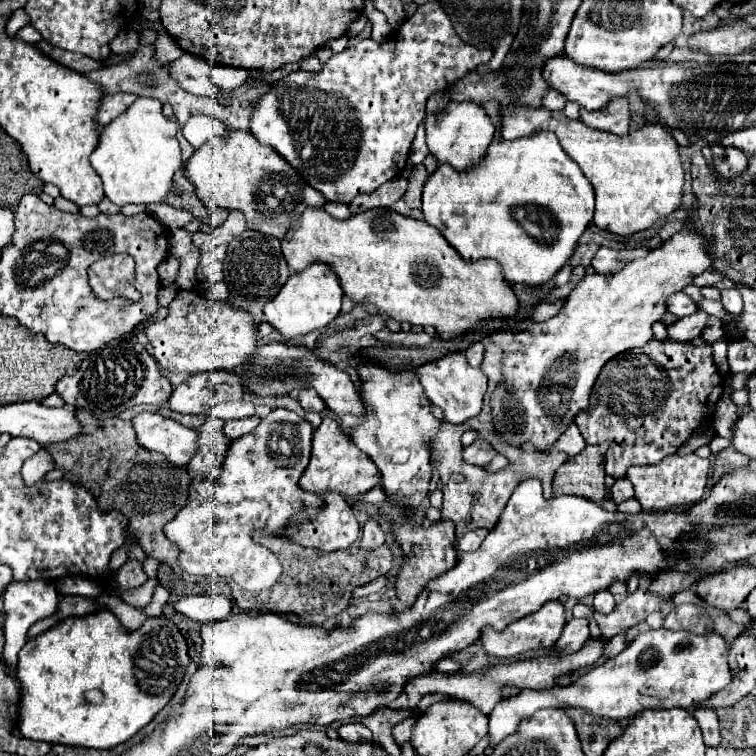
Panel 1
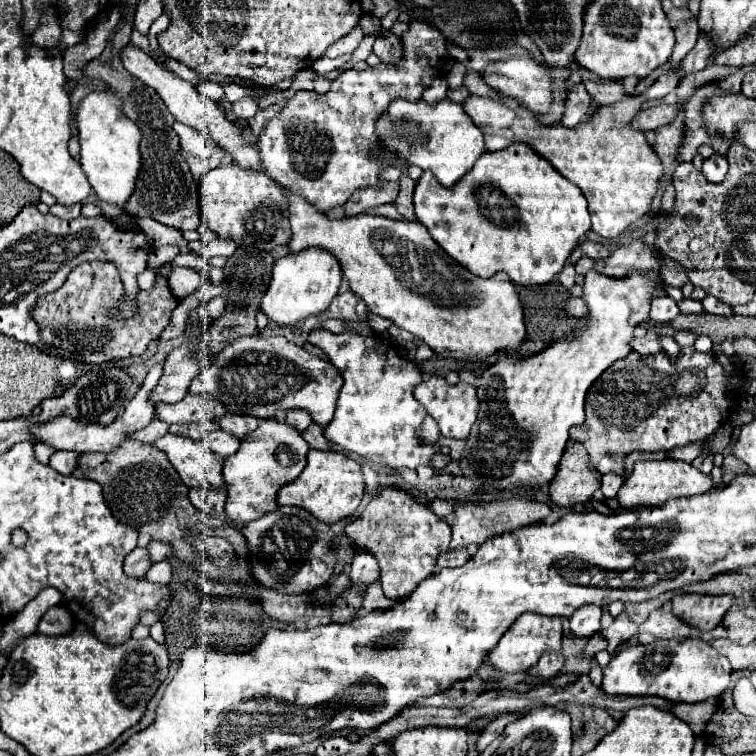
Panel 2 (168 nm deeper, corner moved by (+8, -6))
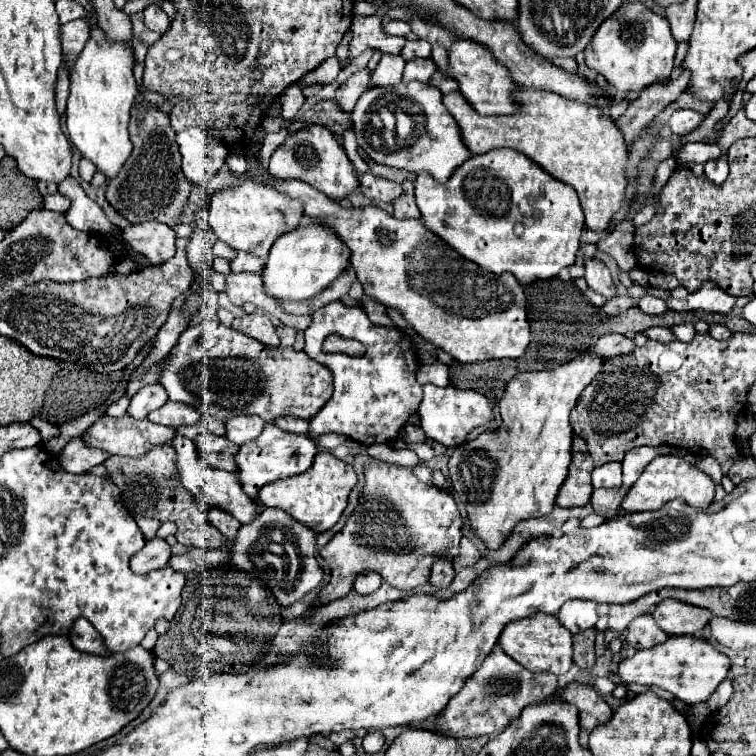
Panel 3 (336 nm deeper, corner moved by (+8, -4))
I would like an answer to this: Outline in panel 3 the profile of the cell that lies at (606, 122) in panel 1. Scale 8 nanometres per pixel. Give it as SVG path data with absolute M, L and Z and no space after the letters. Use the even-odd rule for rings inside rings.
M675 110L673 116L669 118L669 128L675 132L675 134L689 134L691 130L695 130L701 122L701 114L695 112L695 110Z

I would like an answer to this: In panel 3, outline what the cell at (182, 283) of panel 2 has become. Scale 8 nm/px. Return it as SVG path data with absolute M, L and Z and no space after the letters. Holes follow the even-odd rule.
M159 222L129 224L121 230L123 240L151 264L163 264L175 256L175 232Z

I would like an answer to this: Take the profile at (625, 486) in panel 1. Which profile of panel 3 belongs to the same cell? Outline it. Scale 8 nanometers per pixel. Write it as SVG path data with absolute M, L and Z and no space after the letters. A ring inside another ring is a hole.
M603 464L595 468L593 488L605 488L605 490L621 488L621 464Z

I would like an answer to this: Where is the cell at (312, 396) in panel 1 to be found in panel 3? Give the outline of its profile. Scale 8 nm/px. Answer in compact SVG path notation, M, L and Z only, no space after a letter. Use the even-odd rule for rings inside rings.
M281 416L275 420L275 424L279 428L283 428L285 432L293 432L293 434L307 434L309 432L309 422L297 416Z

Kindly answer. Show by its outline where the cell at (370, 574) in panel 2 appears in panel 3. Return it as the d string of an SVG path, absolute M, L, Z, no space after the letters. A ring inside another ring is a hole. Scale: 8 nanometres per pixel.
M365 572L365 574L357 574L355 576L355 584L353 588L361 594L369 594L369 592L375 592L379 586L381 586L381 576L377 572Z

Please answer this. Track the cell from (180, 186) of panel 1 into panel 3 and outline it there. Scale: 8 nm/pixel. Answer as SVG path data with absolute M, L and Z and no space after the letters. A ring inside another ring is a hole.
M137 100L131 108L129 134L135 146L133 154L125 162L125 168L119 172L117 180L109 182L105 198L131 224L157 220L173 228L181 222L181 214L191 192L191 182L181 172L181 152L179 144L175 142L177 134L171 128L169 114L155 106L145 106L141 100Z

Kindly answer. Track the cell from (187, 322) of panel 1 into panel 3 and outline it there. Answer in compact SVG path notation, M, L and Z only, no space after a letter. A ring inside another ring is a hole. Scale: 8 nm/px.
M155 382L151 386L141 388L133 398L131 398L131 406L127 410L129 416L133 418L145 418L149 412L161 408L167 402L167 392L163 388L163 384Z

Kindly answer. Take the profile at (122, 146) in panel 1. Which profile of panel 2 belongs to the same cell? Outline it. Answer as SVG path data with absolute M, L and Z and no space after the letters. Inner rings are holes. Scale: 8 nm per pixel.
M91 90L77 106L75 128L81 144L81 166L99 200L123 206L133 194L137 174L141 170L139 128L123 114L123 100L111 90Z

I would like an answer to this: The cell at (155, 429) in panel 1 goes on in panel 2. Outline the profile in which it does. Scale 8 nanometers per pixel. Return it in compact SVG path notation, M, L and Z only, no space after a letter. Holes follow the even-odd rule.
M167 434L161 436L155 446L167 454L173 468L189 488L225 488L221 476L223 458L217 458L203 440Z

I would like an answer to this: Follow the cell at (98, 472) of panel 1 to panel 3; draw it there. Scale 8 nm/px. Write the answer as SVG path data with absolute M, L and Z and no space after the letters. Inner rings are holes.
M153 446L147 454L143 456L137 456L137 458L123 458L123 456L109 456L105 462L103 462L105 470L107 470L107 476L113 480L113 484L119 488L119 502L123 504L123 508L131 514L131 516L145 516L145 518L155 518L159 522L175 522L179 526L177 530L177 540L183 542L183 544L189 544L189 542L203 542L205 540L205 532L207 532L207 540L211 540L213 536L213 528L207 518L207 511L209 508L215 506L207 506L203 502L199 502L189 490L183 488L183 482L179 480L179 474L177 474L177 468L175 468L175 450L171 446Z

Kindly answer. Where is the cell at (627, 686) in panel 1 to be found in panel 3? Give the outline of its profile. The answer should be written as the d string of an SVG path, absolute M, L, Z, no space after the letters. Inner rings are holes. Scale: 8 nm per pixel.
M671 636L667 642L647 650L637 650L617 666L617 678L629 686L657 686L671 692L681 702L693 706L705 702L729 672L729 658L713 648L707 640L695 636Z

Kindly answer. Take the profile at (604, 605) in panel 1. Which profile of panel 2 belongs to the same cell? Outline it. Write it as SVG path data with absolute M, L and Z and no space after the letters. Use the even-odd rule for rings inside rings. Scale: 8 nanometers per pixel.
M581 606L581 610L575 610L569 616L569 630L577 638L589 638L599 630L603 610L599 606Z

